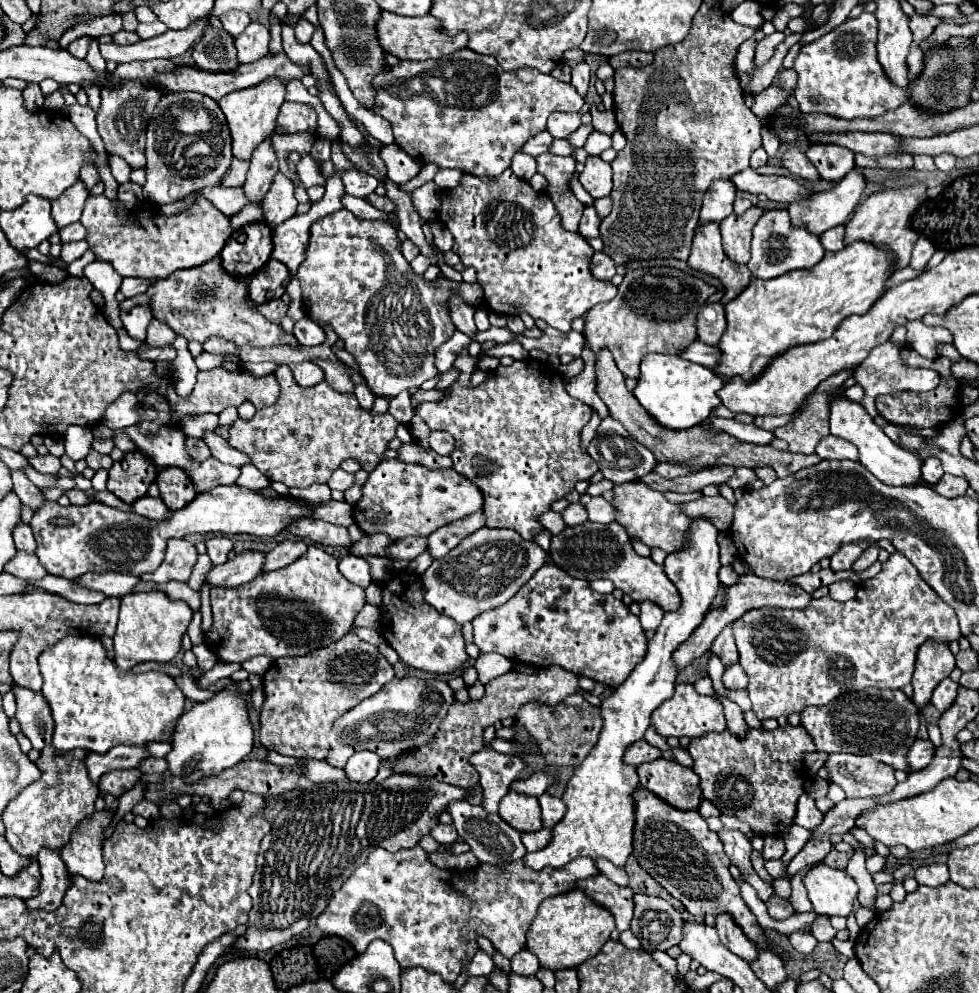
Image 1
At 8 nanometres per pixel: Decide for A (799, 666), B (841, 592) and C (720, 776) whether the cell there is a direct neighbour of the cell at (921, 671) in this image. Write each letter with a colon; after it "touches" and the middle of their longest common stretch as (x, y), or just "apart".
A: touches (917, 652)
B: apart
C: apart

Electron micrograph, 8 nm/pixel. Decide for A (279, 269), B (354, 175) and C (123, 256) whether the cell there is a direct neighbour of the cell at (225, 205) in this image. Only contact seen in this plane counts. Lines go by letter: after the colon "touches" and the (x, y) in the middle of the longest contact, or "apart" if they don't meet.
A: apart
B: apart
C: touches (213, 205)

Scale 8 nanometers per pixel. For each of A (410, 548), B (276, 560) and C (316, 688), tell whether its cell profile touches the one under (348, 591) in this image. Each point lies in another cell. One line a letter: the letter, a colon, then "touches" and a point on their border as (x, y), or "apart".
A: apart
B: touches (288, 563)
C: touches (314, 650)

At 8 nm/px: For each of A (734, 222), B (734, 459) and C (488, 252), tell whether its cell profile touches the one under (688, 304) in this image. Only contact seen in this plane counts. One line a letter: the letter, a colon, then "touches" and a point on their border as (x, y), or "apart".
A: apart
B: touches (613, 359)
C: touches (603, 302)

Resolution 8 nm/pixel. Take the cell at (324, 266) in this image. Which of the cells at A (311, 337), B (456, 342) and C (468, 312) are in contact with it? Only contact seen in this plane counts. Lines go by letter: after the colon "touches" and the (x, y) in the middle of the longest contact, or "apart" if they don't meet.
A: touches (314, 321)
B: touches (437, 348)
C: touches (449, 313)

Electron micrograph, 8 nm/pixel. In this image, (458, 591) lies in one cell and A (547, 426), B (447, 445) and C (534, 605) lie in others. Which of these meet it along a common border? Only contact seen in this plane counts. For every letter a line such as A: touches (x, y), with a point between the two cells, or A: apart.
A: touches (509, 529)
B: apart
C: touches (511, 598)

